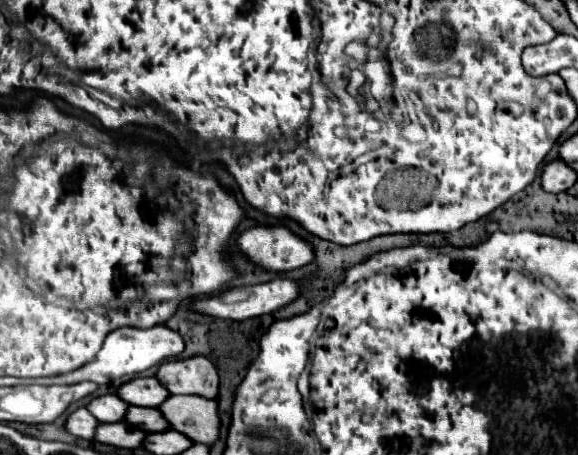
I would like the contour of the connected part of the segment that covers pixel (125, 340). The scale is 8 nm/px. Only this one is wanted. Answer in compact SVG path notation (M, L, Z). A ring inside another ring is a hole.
M123 326L107 334L101 350L95 354L95 360L89 362L89 372L143 372L151 366L159 366L165 360L179 358L185 350L183 338L169 330L167 326L153 328L133 328Z

